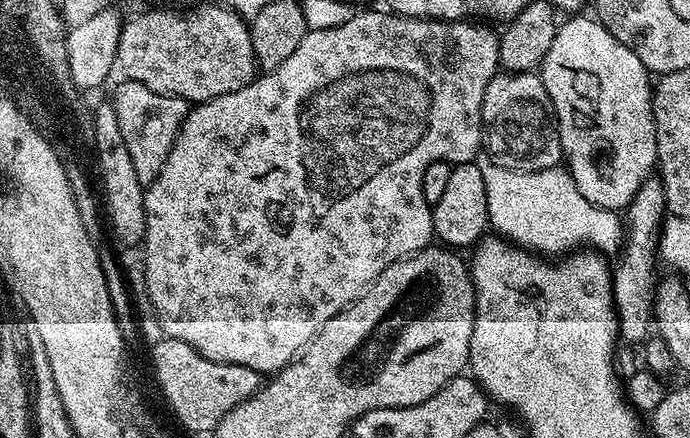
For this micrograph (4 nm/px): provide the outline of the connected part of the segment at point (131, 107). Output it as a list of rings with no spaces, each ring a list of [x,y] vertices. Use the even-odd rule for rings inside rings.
[[[124,80],[110,96],[110,102],[118,118],[118,130],[122,130],[122,139],[126,141],[126,150],[130,150],[130,158],[134,162],[134,171],[138,174],[138,182],[145,186],[154,182],[170,154],[176,141],[178,130],[190,111],[189,101],[177,96],[163,96],[154,90],[146,90],[133,80]]]

